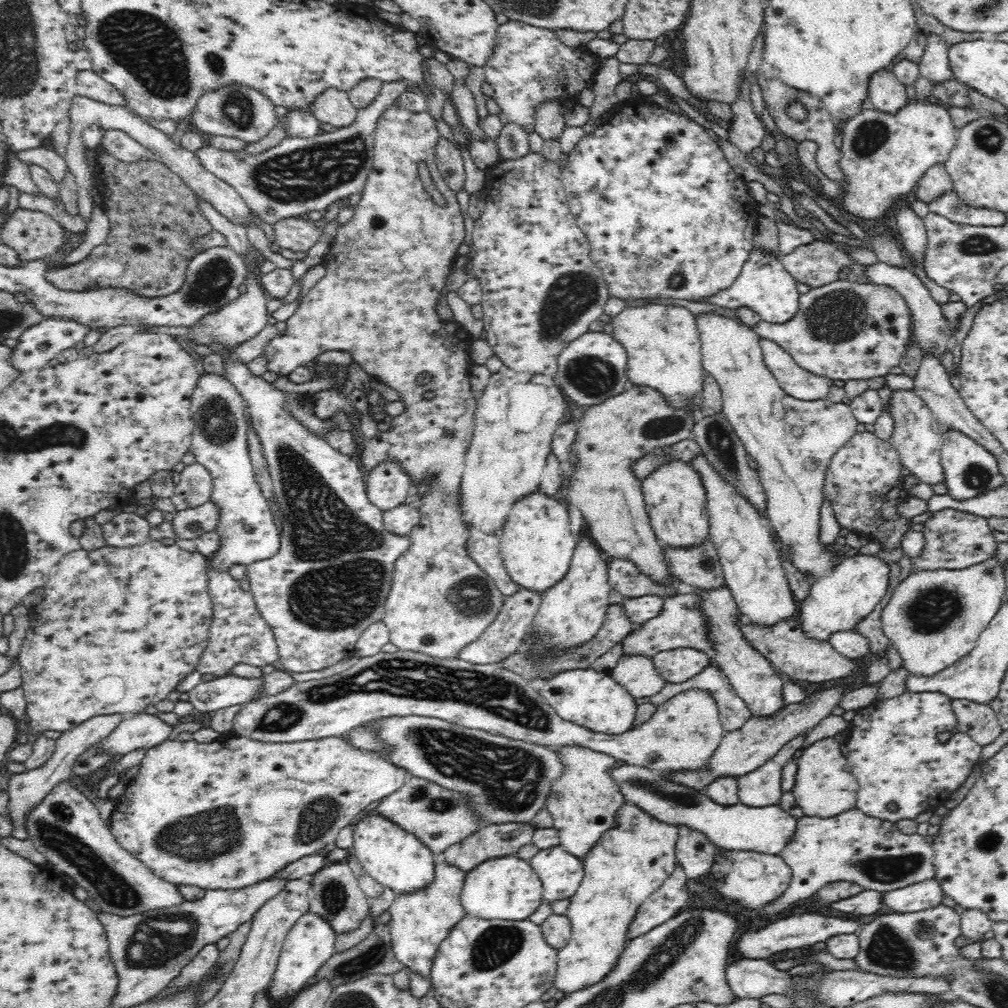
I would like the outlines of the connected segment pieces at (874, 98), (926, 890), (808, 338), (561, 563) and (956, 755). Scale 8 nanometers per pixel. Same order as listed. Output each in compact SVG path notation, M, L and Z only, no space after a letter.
M889 69L875 72L868 82L868 107L877 111L894 113L910 100L906 96L906 86L892 75Z
M926 879L899 889L884 891L884 907L894 911L922 911L934 906L944 906L943 890L935 879Z
M838 278L829 283L825 283L819 287L812 287L805 294L799 294L799 309L798 312L785 323L767 323L765 320L758 322L755 326L751 326L752 329L760 338L768 339L778 343L790 356L803 368L817 374L818 376L825 376L831 378L831 380L867 380L874 376L884 376L890 372L890 368L898 366L900 360L902 360L904 353L908 346L912 344L911 340L911 312L907 307L906 301L901 294L894 288L878 283L870 282L850 282L848 280L842 280Z
M534 492L517 500L509 510L499 534L500 555L508 576L528 592L544 592L566 574L571 556L581 539L570 531L568 511L562 502Z
M904 690L904 694L902 695L895 696L890 699L882 699L882 702L874 701L870 703L870 705L864 708L858 709L857 711L854 712L855 717L851 720L851 722L849 723L849 728L844 733L845 740L842 744L844 745L844 751L843 751L844 761L847 763L848 769L851 771L852 776L854 776L856 780L856 790L855 790L855 808L856 809L858 809L860 812L864 814L873 815L874 818L889 819L890 822L896 822L903 818L914 819L916 818L916 816L918 816L918 814L920 814L921 812L924 812L924 810L938 812L938 810L930 810L930 808L934 808L934 806L938 806L940 802L944 802L944 800L948 800L948 798L950 798L950 794L952 794L954 790L958 792L958 790L960 790L960 788L962 788L962 786L966 784L966 780L968 780L968 778L970 778L970 776L972 776L973 774L974 763L981 760L982 754L985 753L986 748L983 747L981 744L978 744L976 741L972 740L972 737L970 736L969 738L951 738L950 737L951 734L954 734L957 732L957 730L955 729L957 727L956 717L953 715L953 712L951 711L951 706L949 705L951 701L952 699L950 699L950 697L941 693L930 693L930 692L916 693L913 691L910 692L910 691Z

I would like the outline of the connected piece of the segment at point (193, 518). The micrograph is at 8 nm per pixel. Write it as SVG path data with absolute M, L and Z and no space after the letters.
M208 497L206 502L197 507L179 508L174 513L171 523L174 525L177 538L194 540L205 532L216 529L218 521L217 503Z

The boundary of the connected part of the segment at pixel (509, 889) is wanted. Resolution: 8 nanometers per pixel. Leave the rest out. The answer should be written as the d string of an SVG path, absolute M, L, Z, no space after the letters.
M517 855L486 859L467 871L463 876L459 900L466 915L498 920L528 920L540 902L544 902L542 885L536 871L529 865L529 861Z

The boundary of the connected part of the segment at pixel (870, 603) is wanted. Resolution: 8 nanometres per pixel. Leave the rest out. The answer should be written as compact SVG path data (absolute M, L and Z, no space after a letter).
M857 555L840 559L830 571L815 578L808 596L798 602L798 629L811 640L827 641L835 632L855 630L856 624L876 610L887 594L888 565L875 556Z

